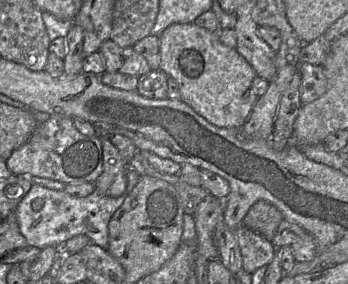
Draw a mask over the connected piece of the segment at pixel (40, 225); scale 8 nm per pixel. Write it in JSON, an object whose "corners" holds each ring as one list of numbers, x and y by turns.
{"corners":[[34,183,18,204,16,217,20,232,27,243,41,250,50,246,61,247,67,240,78,235,88,236,92,244,106,250,108,224,124,199,125,195,108,197,100,195,95,190,86,197,76,198,64,190,53,190]]}

